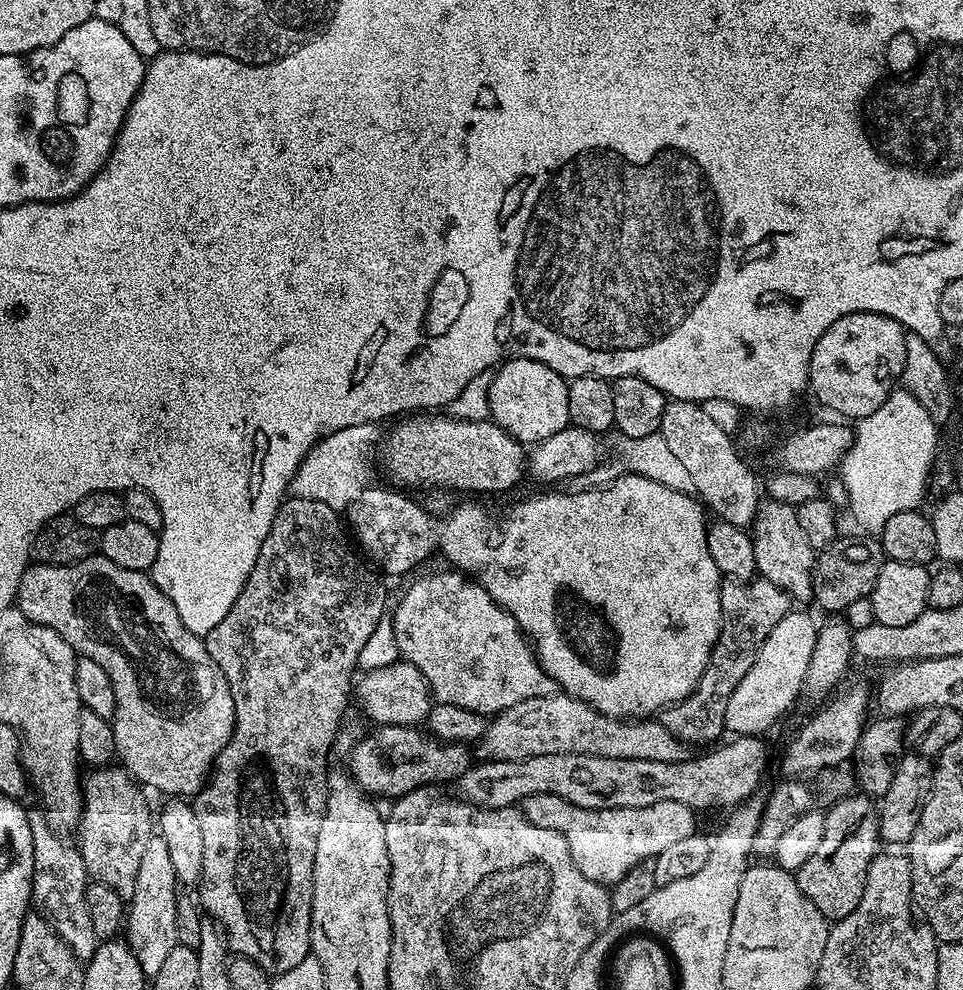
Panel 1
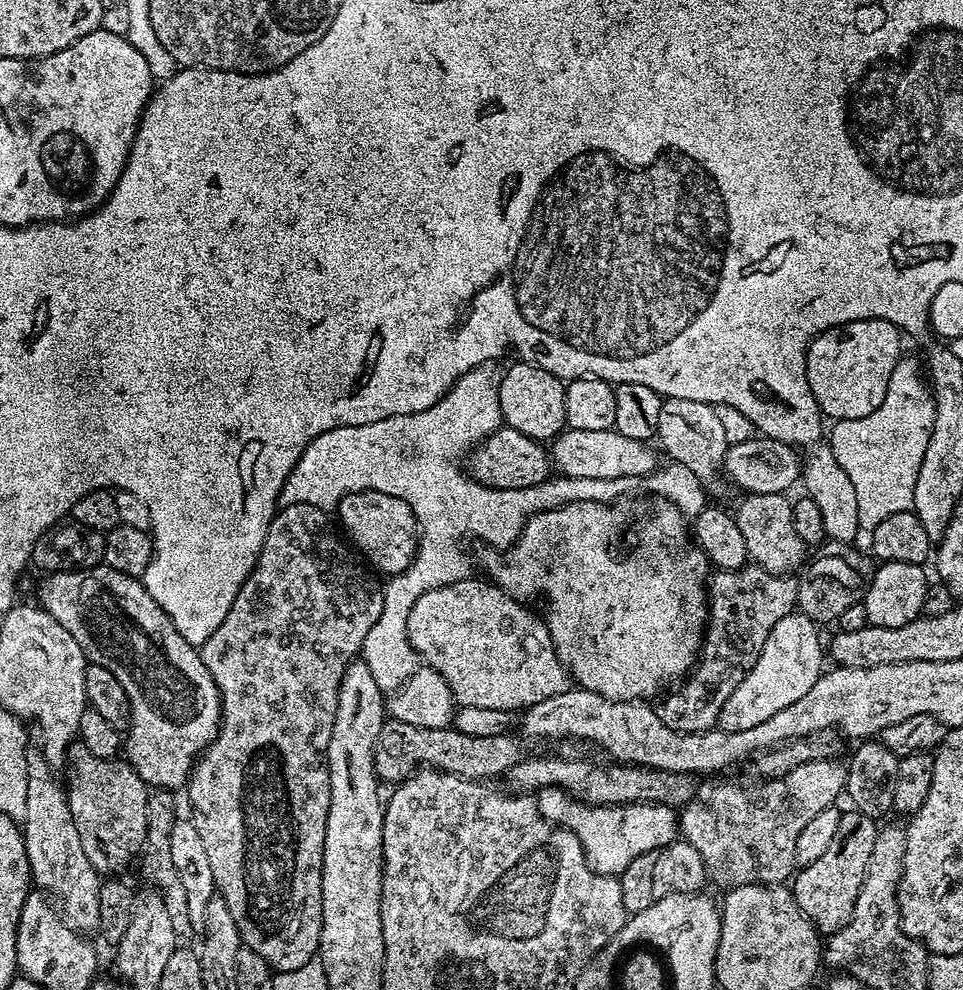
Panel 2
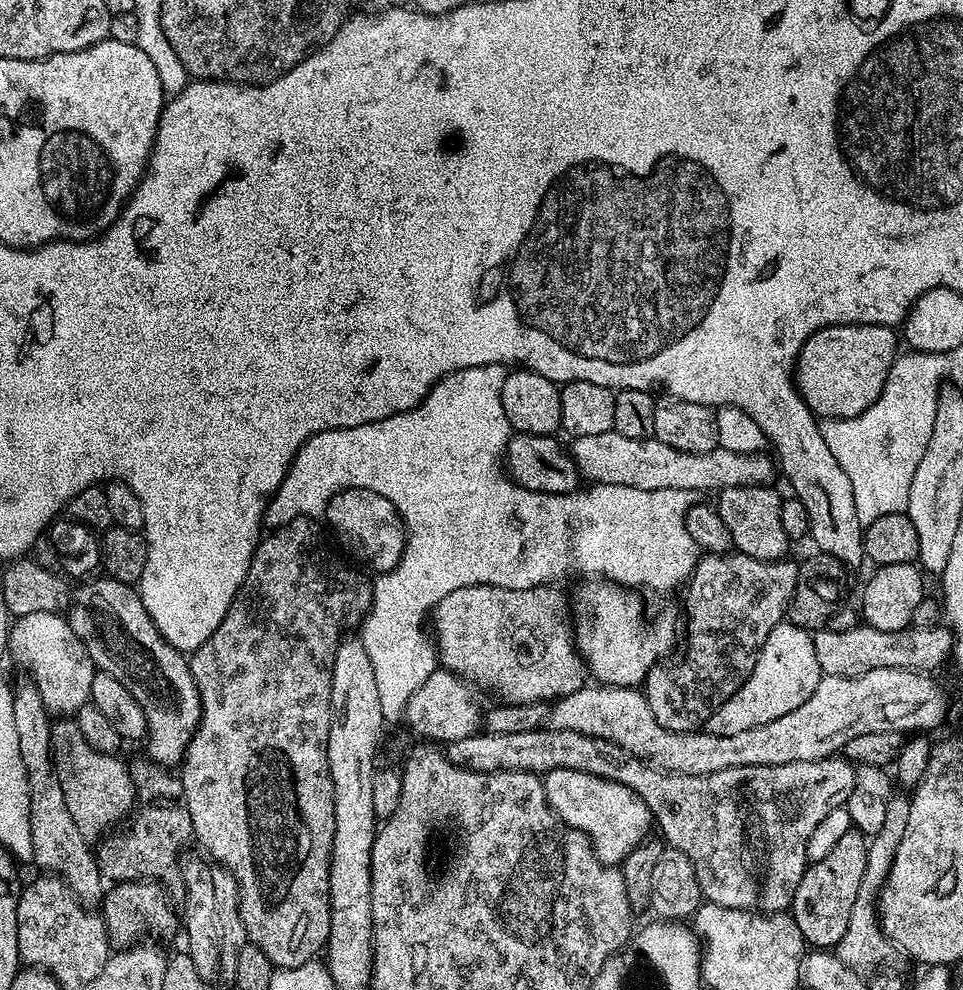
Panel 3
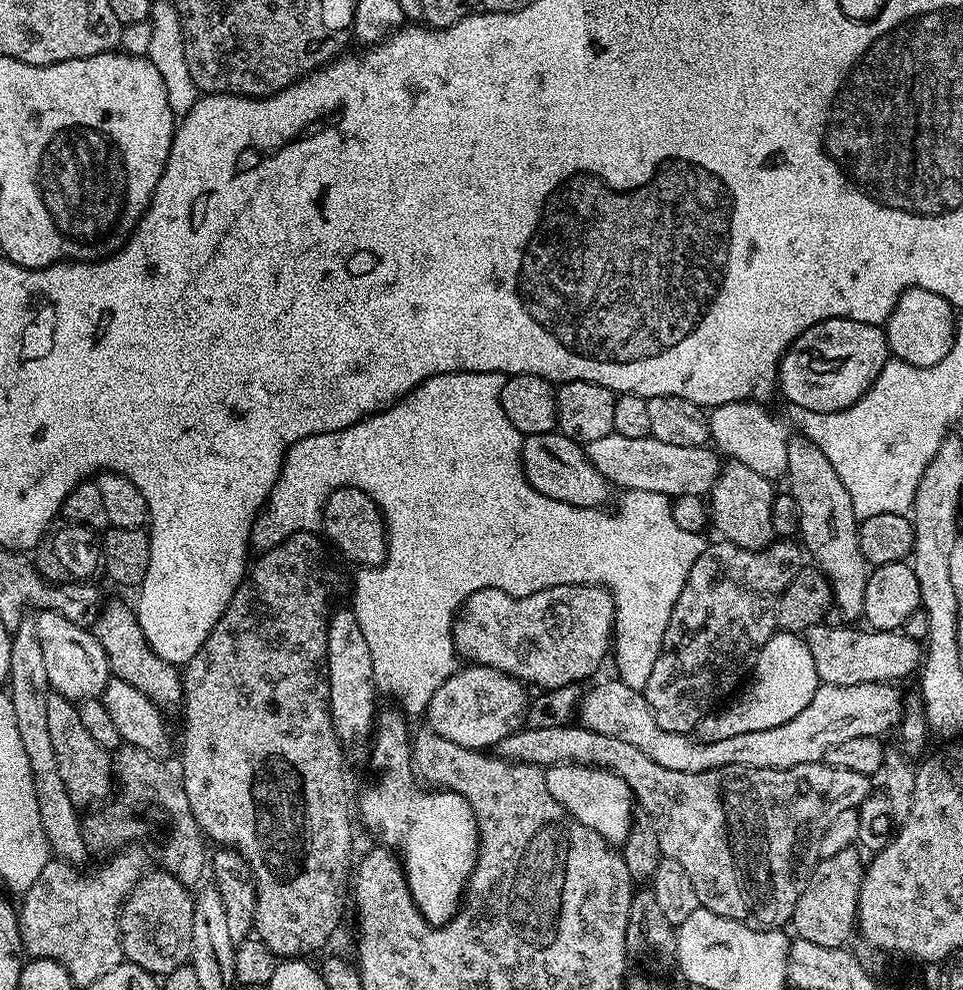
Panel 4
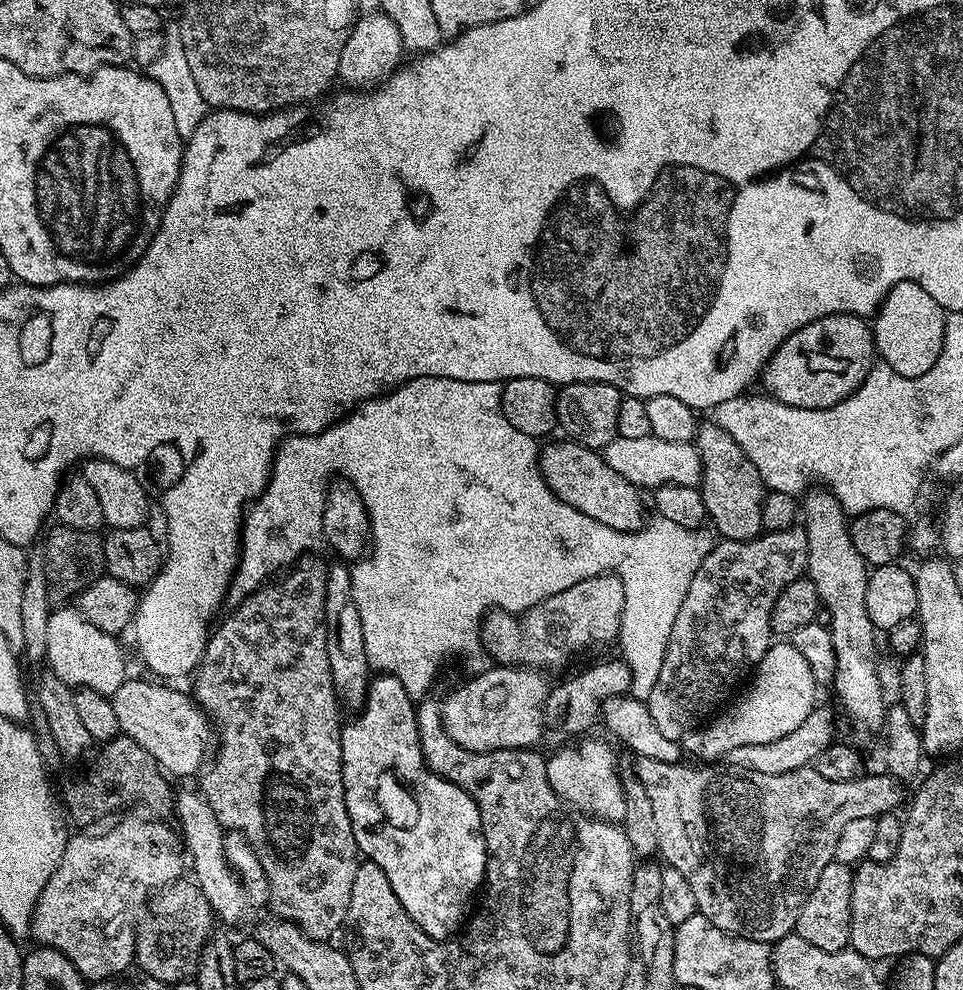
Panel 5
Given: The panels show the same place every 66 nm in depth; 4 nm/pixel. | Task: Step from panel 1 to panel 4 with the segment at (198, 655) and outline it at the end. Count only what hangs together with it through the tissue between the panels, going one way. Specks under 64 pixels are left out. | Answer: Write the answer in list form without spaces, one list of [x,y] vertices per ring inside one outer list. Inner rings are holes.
[[[112,604],[104,613],[94,620],[94,631],[102,650],[106,650],[108,667],[111,675],[118,680],[130,682],[130,686],[142,690],[146,698],[150,698],[161,708],[169,710],[181,703],[184,698],[184,682],[182,672],[175,664],[167,664],[146,642],[142,626],[136,621],[136,613],[124,604]]]

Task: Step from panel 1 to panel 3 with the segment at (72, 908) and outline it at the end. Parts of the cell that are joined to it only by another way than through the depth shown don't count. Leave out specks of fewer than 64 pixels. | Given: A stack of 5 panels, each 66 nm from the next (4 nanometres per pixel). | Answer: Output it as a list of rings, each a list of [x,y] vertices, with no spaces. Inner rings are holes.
[[[31,678],[15,681],[12,694],[14,706],[14,727],[18,734],[18,750],[22,753],[22,766],[28,771],[30,786],[30,838],[32,839],[32,860],[37,869],[58,876],[77,900],[85,906],[96,906],[102,900],[102,879],[96,865],[96,857],[89,841],[78,832],[78,826],[70,818],[65,795],[62,794],[55,762],[52,758],[51,728],[48,707],[38,694],[36,683]]]

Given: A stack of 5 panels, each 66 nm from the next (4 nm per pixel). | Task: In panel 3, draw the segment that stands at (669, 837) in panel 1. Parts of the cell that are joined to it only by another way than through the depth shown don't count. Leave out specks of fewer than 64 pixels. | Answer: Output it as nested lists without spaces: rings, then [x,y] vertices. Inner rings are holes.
[[[550,770],[543,773],[544,793],[548,799],[548,804],[556,811],[556,816],[562,822],[566,822],[572,828],[582,830],[592,843],[592,849],[595,850],[596,856],[603,864],[619,866],[623,864],[624,859],[638,845],[649,839],[650,833],[654,828],[654,817],[652,811],[638,798],[634,790],[622,786],[613,780],[603,780],[594,774],[582,774],[578,770]]]

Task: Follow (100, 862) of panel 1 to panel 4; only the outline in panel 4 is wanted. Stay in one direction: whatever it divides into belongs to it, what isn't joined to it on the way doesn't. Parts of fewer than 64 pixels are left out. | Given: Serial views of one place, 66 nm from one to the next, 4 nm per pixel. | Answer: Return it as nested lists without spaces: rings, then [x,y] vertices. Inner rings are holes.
[[[49,693],[46,704],[50,743],[58,758],[58,774],[70,800],[77,808],[88,808],[107,799],[114,788],[113,759],[111,753],[94,740],[83,725],[79,707],[62,695]]]

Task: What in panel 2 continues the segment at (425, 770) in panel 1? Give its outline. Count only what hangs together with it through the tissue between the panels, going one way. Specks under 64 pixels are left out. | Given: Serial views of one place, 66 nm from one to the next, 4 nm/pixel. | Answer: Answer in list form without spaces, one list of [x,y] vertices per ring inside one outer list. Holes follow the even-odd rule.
[[[385,719],[378,742],[374,742],[374,766],[381,781],[389,780],[395,786],[413,772],[427,766],[439,772],[449,772],[467,780],[491,781],[491,776],[500,777],[508,773],[510,766],[525,759],[526,752],[512,734],[494,738],[478,738],[462,734],[454,726],[446,728],[423,728],[410,726],[410,722]]]

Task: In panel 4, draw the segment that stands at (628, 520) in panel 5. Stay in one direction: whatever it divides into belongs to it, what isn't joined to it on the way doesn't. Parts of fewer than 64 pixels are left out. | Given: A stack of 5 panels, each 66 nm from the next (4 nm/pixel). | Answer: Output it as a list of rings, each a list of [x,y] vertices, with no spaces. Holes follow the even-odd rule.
[[[558,430],[524,436],[520,457],[526,478],[538,494],[546,494],[546,498],[579,508],[604,508],[607,505],[610,491],[608,480],[602,478],[594,462],[590,462],[585,445],[566,438]]]

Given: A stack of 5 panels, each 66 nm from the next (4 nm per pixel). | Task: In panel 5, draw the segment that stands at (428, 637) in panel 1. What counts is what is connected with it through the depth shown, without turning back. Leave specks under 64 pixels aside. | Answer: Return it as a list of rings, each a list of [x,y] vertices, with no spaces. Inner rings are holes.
[[[607,574],[595,576],[594,578],[586,578],[582,582],[578,582],[574,586],[570,586],[570,590],[564,590],[562,594],[548,596],[540,604],[535,604],[529,612],[523,613],[519,616],[511,612],[502,612],[499,610],[492,610],[487,613],[486,623],[482,628],[482,640],[486,645],[486,652],[489,657],[493,656],[493,661],[499,662],[504,666],[523,666],[525,668],[534,668],[537,670],[549,670],[548,668],[560,668],[563,664],[568,664],[575,658],[579,652],[584,652],[587,648],[596,648],[599,644],[608,644],[617,639],[620,631],[620,622],[623,618],[623,582],[617,575]]]

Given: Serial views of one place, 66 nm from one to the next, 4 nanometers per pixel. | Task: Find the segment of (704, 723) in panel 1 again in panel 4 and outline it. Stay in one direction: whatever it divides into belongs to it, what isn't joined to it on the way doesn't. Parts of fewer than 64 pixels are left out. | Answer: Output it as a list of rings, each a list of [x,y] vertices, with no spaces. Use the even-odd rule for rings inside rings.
[[[723,538],[717,541],[717,544],[709,543],[704,547],[690,569],[677,604],[670,613],[663,648],[643,690],[648,709],[654,714],[654,722],[658,722],[662,730],[691,733],[698,722],[702,722],[702,718],[710,715],[717,705],[727,701],[741,687],[742,681],[756,665],[762,646],[766,646],[768,639],[778,630],[778,598],[782,598],[793,576],[806,564],[801,545],[792,538],[777,539],[767,548],[759,548],[756,552],[749,548],[739,548],[737,544]]]

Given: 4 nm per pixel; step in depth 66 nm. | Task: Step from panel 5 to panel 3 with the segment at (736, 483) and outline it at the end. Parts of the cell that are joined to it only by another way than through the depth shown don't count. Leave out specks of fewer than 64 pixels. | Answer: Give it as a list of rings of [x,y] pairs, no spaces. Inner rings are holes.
[[[746,486],[725,488],[719,493],[718,511],[732,535],[732,545],[739,555],[759,560],[782,560],[789,555],[790,538],[782,528],[784,500],[774,489],[772,486]]]

